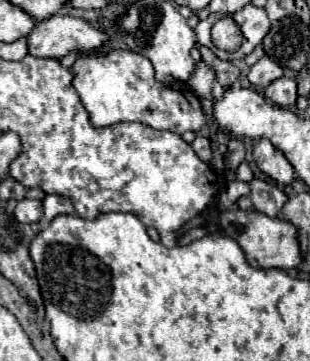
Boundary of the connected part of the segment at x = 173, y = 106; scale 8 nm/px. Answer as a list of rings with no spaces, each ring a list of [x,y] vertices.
[[[123,50],[83,54],[73,64],[71,72],[75,76],[73,86],[95,128],[113,126],[119,122],[141,122],[155,130],[183,134],[185,130],[197,132],[205,124],[205,114],[201,110],[199,98],[189,88],[189,84],[157,82],[153,64],[141,54]]]

